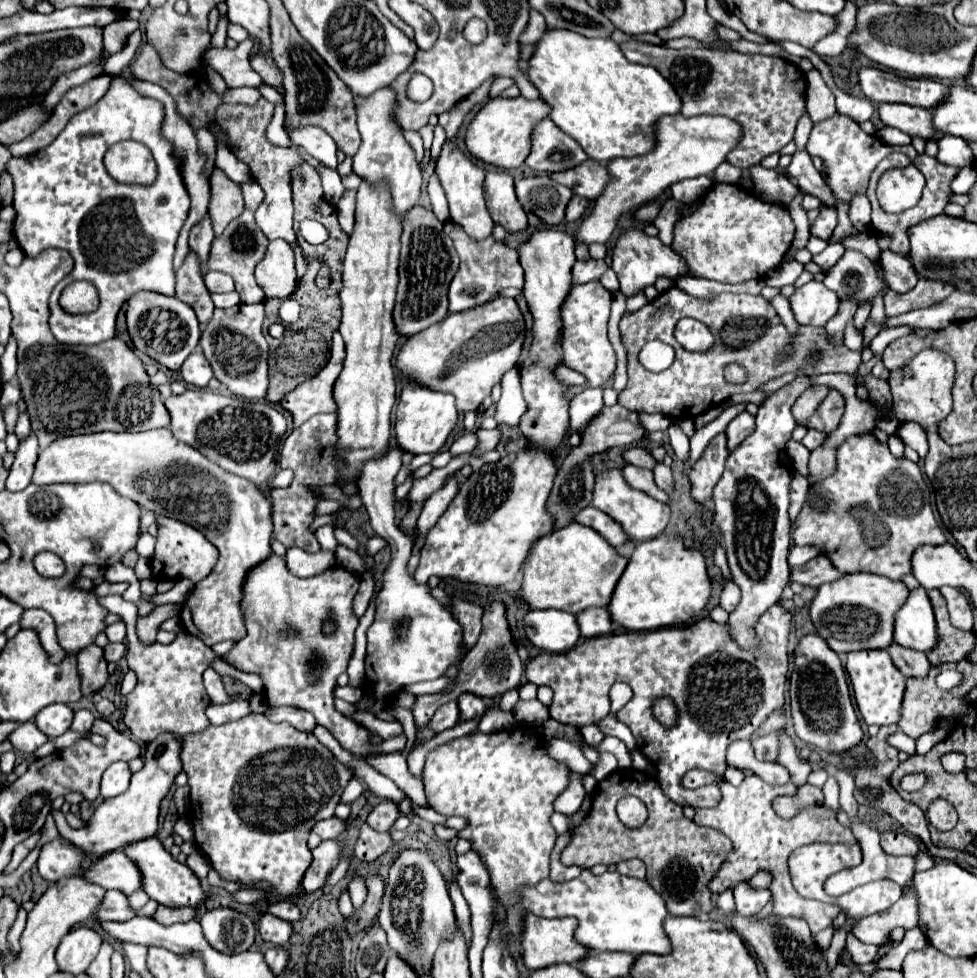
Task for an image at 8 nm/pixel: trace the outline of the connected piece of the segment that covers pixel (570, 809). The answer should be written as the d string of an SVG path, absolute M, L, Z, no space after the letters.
M571 772L569 774L569 784L567 788L555 798L553 808L567 816L573 815L582 805L585 788L583 788L583 776Z

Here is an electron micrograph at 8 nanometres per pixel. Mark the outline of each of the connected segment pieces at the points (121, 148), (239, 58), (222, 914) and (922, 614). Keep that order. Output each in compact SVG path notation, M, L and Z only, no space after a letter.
M117 142L105 154L105 168L121 184L149 186L157 178L157 164L151 150L141 142Z
M243 40L237 44L237 48L215 48L207 46L205 52L201 54L201 60L207 68L213 68L219 72L229 88L239 88L239 86L259 86L261 76L253 72L249 64L249 52L253 50L253 40Z
M229 908L207 910L199 922L207 942L221 954L245 952L255 940L253 920Z
M923 588L911 590L909 600L897 612L895 642L905 648L919 650L919 652L929 652L937 646L939 642L937 622L935 622L929 596Z

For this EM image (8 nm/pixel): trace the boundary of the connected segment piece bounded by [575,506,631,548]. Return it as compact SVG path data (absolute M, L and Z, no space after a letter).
M595 506L583 508L583 510L577 514L577 520L575 520L575 522L597 530L597 532L599 532L603 538L607 538L607 542L609 542L611 546L615 546L615 548L631 540L631 538L623 532L621 524L617 524L611 516L607 516L605 512L597 510Z

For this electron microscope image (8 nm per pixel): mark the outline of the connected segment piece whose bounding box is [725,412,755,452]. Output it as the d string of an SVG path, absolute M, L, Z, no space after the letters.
M741 412L737 418L733 418L725 430L727 436L727 448L733 452L751 432L753 432L753 416L749 412Z

